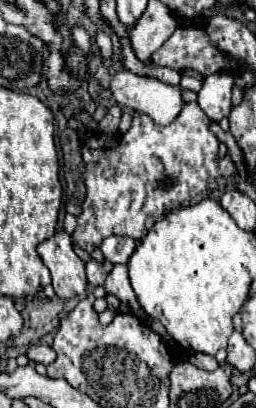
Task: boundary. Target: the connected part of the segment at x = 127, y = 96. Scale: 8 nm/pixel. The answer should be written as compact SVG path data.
M126 69L110 75L110 91L118 105L146 113L160 125L168 125L184 105L180 87L166 85L154 77L140 77Z

